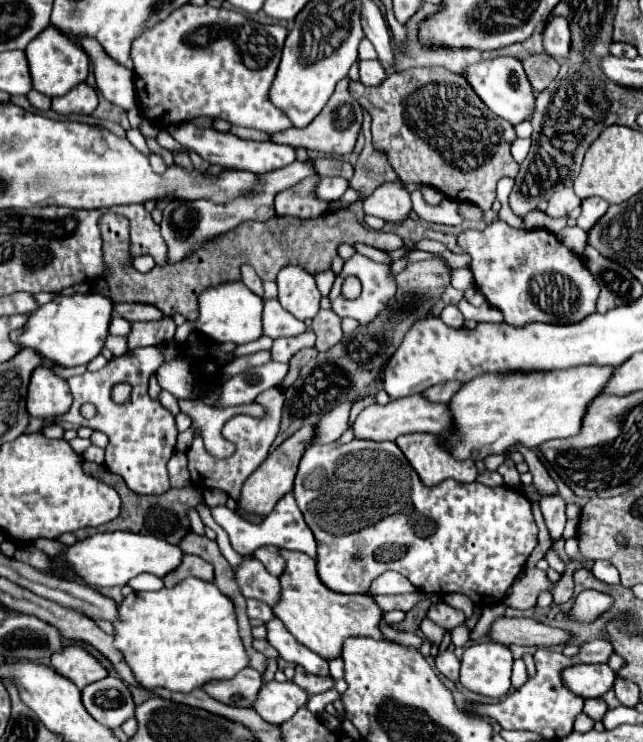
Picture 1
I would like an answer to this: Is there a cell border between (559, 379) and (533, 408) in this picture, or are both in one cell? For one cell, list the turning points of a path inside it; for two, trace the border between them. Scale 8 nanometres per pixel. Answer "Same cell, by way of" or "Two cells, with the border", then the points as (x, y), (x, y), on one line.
Same cell, by way of (552, 398)

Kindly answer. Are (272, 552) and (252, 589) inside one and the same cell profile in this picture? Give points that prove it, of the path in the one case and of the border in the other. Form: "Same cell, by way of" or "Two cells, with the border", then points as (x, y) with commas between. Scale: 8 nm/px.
Two cells, with the border (253, 556), (255, 557), (255, 559), (258, 559), (263, 564), (263, 567), (265, 567), (266, 572), (269, 572), (271, 575), (280, 578)

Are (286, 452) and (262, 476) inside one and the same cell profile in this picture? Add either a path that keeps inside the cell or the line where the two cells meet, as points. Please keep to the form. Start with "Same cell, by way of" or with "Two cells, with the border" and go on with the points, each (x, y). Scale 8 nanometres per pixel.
Same cell, by way of (282, 467)

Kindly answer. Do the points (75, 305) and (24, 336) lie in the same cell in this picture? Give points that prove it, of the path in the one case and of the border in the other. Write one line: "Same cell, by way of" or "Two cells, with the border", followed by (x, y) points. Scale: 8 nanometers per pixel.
Same cell, by way of (51, 320)

